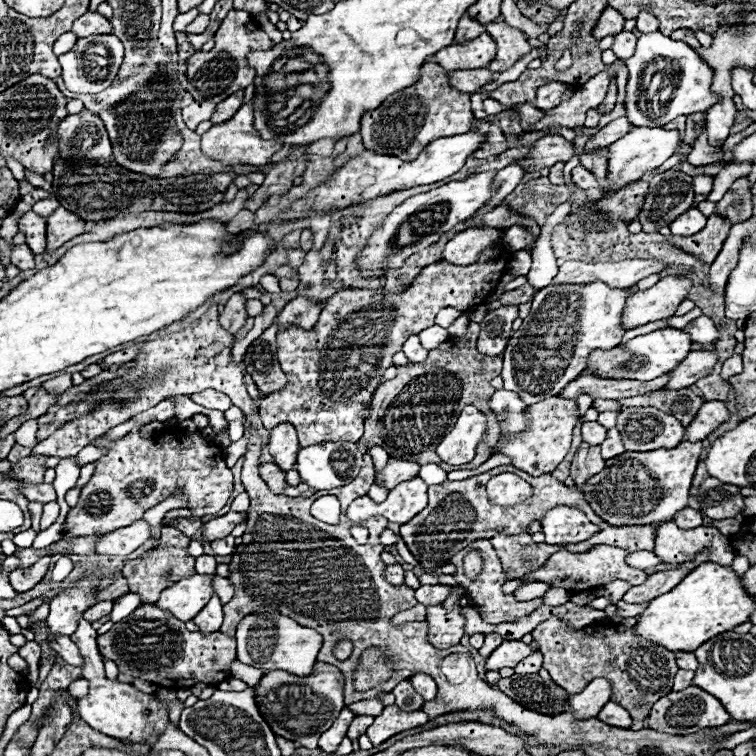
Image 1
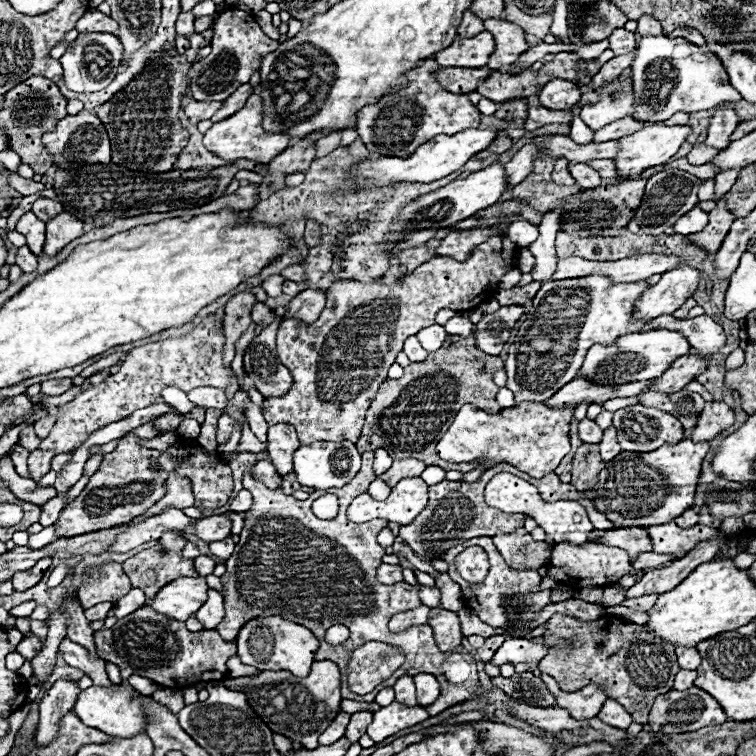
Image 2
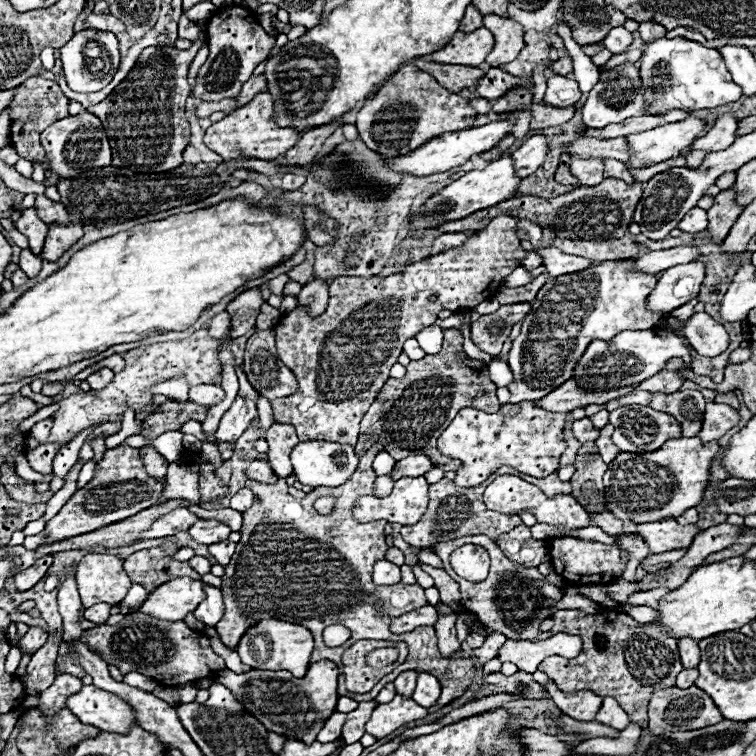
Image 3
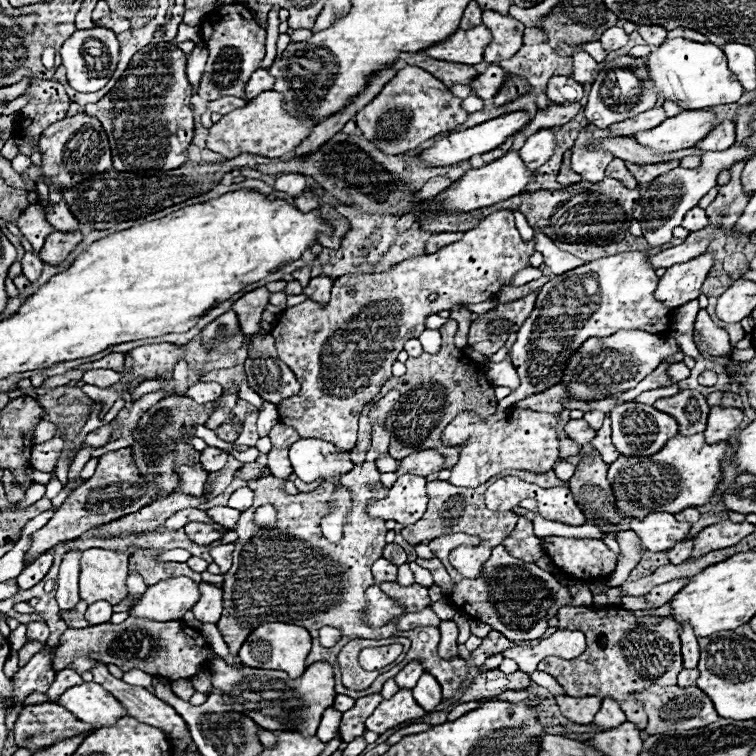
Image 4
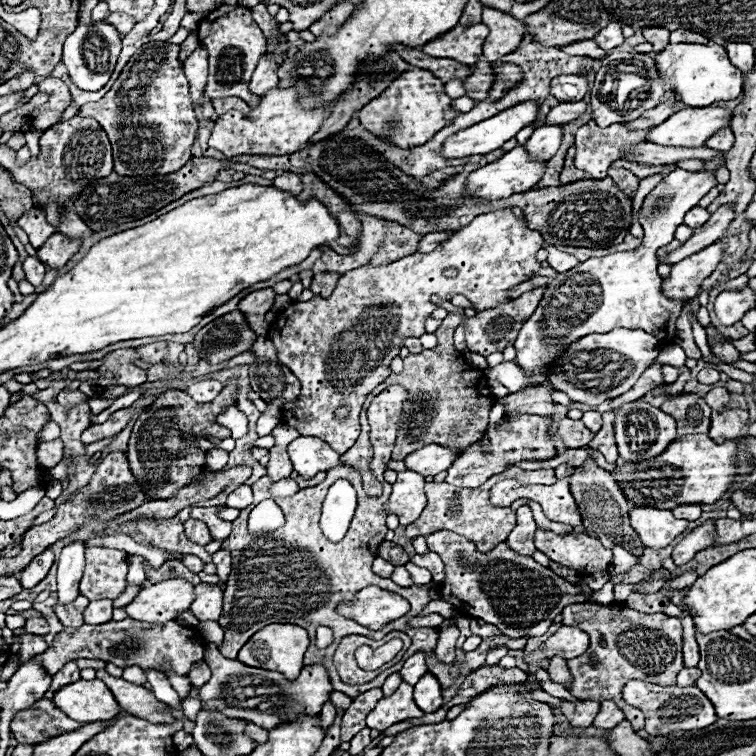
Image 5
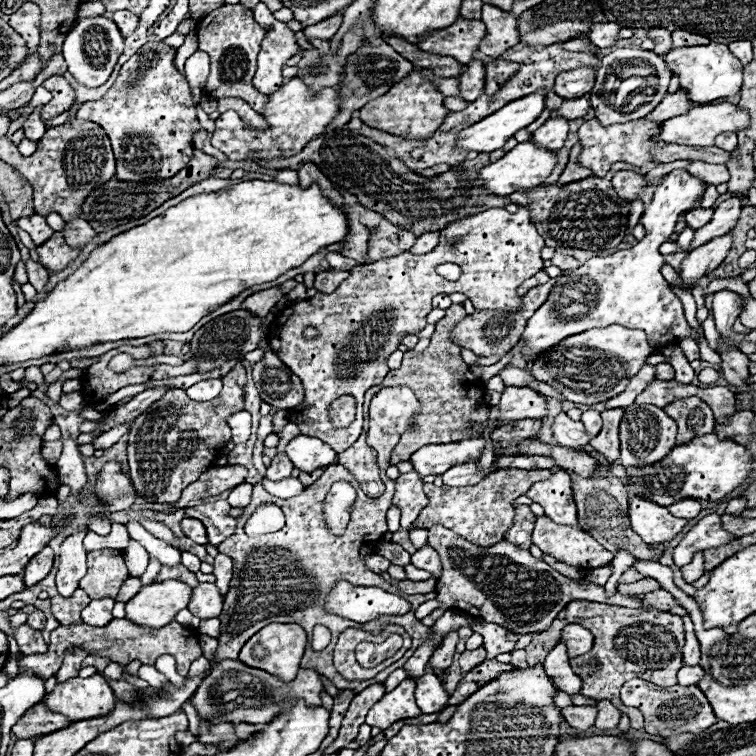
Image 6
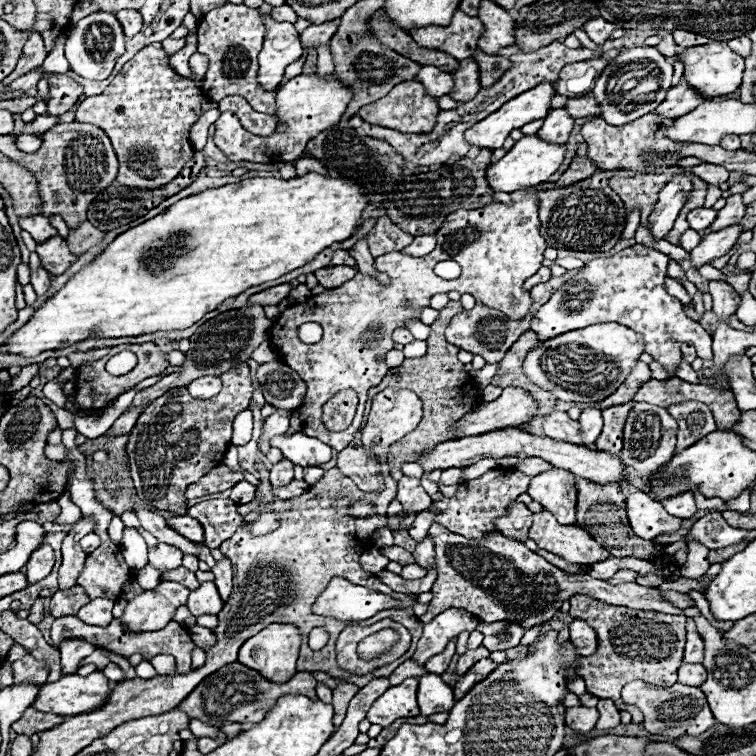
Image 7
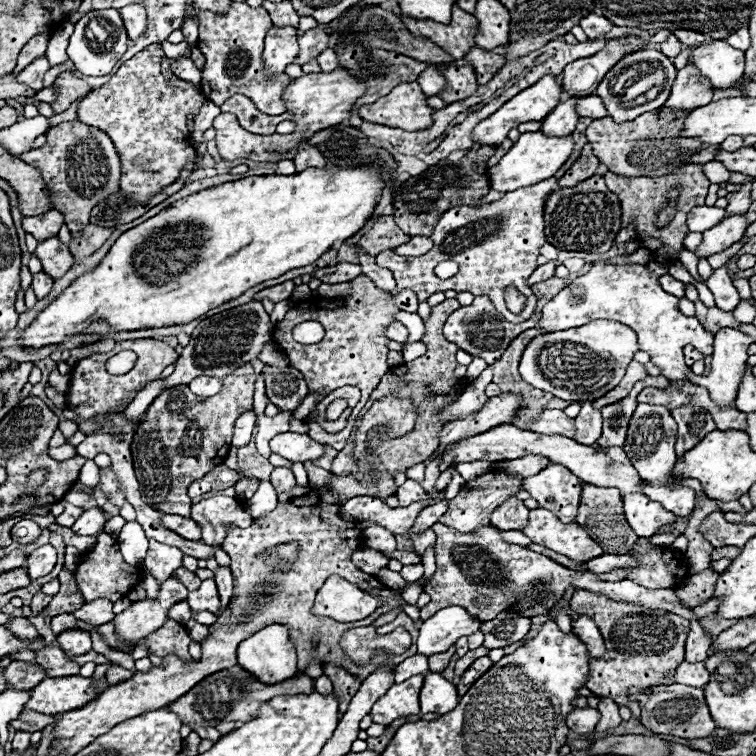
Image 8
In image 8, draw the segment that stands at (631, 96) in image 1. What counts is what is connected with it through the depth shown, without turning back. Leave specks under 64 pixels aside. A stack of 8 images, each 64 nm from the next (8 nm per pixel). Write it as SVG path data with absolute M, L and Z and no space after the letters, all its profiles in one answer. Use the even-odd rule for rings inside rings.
M726 40L696 46L690 52L688 64L700 70L700 78L708 80L714 90L728 90L742 78L744 52L732 48Z

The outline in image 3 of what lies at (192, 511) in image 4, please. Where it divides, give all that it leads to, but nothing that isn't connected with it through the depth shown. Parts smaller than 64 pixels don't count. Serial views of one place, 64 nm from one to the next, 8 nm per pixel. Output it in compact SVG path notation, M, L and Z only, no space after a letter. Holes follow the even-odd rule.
M188 508L172 510L172 512L164 514L164 516L160 516L158 520L154 520L152 526L150 526L140 538L136 538L134 542L152 540L152 538L164 538L164 536L174 536L174 534L178 534L180 530L188 530L196 520L198 520L198 516L190 514Z

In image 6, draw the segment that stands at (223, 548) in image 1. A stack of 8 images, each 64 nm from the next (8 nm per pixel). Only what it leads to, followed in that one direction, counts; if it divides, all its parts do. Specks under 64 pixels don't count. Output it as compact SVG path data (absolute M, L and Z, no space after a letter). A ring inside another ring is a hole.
M218 554L214 560L214 576L216 576L216 586L220 588L222 594L228 592L228 582L232 578L232 560L226 554Z

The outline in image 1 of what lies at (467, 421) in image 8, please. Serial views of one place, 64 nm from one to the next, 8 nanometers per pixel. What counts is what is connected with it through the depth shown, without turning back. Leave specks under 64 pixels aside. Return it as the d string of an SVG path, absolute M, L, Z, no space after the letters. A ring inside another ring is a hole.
M664 374L650 382L640 380L612 380L612 378L598 378L598 376L578 376L574 382L570 382L562 398L576 400L580 394L590 394L592 398L604 398L604 400L618 400L618 398L630 398L638 394L648 394L662 390L668 384L670 376Z

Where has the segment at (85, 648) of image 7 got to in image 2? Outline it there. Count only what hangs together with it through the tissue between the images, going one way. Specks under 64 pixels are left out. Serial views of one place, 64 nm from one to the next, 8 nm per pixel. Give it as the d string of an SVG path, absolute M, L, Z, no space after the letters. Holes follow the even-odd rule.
M58 680L50 690L46 690L40 702L40 724L34 736L38 746L40 744L44 746L56 738L60 730L60 722L74 708L78 694L80 690L76 682L70 680Z

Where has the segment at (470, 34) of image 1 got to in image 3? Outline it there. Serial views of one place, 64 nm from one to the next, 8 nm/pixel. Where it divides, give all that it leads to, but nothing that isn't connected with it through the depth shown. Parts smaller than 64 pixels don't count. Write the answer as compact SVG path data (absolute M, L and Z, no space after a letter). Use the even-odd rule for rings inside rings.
M468 6L466 14L460 22L460 30L462 32L474 32L476 28L482 28L482 16L480 16L480 12L476 12L476 8Z

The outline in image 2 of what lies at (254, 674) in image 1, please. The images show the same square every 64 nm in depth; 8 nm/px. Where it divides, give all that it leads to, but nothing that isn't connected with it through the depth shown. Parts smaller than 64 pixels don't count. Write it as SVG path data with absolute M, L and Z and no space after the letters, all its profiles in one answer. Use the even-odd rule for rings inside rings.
M234 656L232 660L228 660L228 674L234 676L234 678L242 678L242 676L254 676L258 674L260 670L258 668L252 668L252 666L246 666L240 662L238 656Z

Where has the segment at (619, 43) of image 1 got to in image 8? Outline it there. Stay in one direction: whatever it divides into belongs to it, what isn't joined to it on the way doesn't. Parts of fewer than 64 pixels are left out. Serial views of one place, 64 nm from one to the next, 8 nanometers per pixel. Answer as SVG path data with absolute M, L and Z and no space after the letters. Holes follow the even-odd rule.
M594 12L590 16L586 16L584 20L580 20L580 26L590 40L598 40L612 30L612 24L608 20L604 20L604 16L598 16Z

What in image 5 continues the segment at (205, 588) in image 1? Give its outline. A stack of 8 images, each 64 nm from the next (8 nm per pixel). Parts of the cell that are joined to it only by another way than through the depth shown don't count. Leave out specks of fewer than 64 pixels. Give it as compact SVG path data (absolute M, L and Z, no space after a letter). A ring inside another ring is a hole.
M170 578L152 586L144 586L126 606L126 612L130 618L140 622L164 624L186 612L194 598L194 586L188 580Z

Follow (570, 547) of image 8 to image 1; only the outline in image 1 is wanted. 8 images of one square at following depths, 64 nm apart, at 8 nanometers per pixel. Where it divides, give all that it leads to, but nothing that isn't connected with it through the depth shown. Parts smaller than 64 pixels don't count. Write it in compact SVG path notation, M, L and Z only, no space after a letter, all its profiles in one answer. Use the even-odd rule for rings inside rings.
M594 546L592 550L588 552L582 552L582 554L572 554L568 550L560 550L556 554L552 554L548 558L546 564L542 564L538 570L530 572L532 580L536 582L546 582L550 586L558 586L558 588L566 588L568 592L576 594L576 592L586 592L590 588L596 588L596 586L602 586L602 584L608 584L612 580L624 580L632 586L640 586L646 582L648 574L642 572L642 570L634 570L630 566L624 564L624 556L626 552L622 548L614 548L614 546Z

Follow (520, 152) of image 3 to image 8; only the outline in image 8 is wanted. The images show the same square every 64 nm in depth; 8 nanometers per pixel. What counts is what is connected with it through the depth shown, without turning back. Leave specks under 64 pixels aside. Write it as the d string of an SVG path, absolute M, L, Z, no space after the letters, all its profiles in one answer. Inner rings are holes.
M570 98L568 102L558 104L542 122L542 132L546 136L568 136L574 132L574 126L578 122L578 116L574 112L578 98Z

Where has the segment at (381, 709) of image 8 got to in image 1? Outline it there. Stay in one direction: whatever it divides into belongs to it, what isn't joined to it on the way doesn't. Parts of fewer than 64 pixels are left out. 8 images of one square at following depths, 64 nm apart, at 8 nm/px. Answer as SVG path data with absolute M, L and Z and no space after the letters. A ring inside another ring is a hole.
M386 706L380 716L374 718L374 724L368 728L366 736L374 746L386 742L394 734L400 734L404 730L412 730L418 726L424 726L428 722L428 716L424 716L422 710L416 712L402 712L396 706Z

